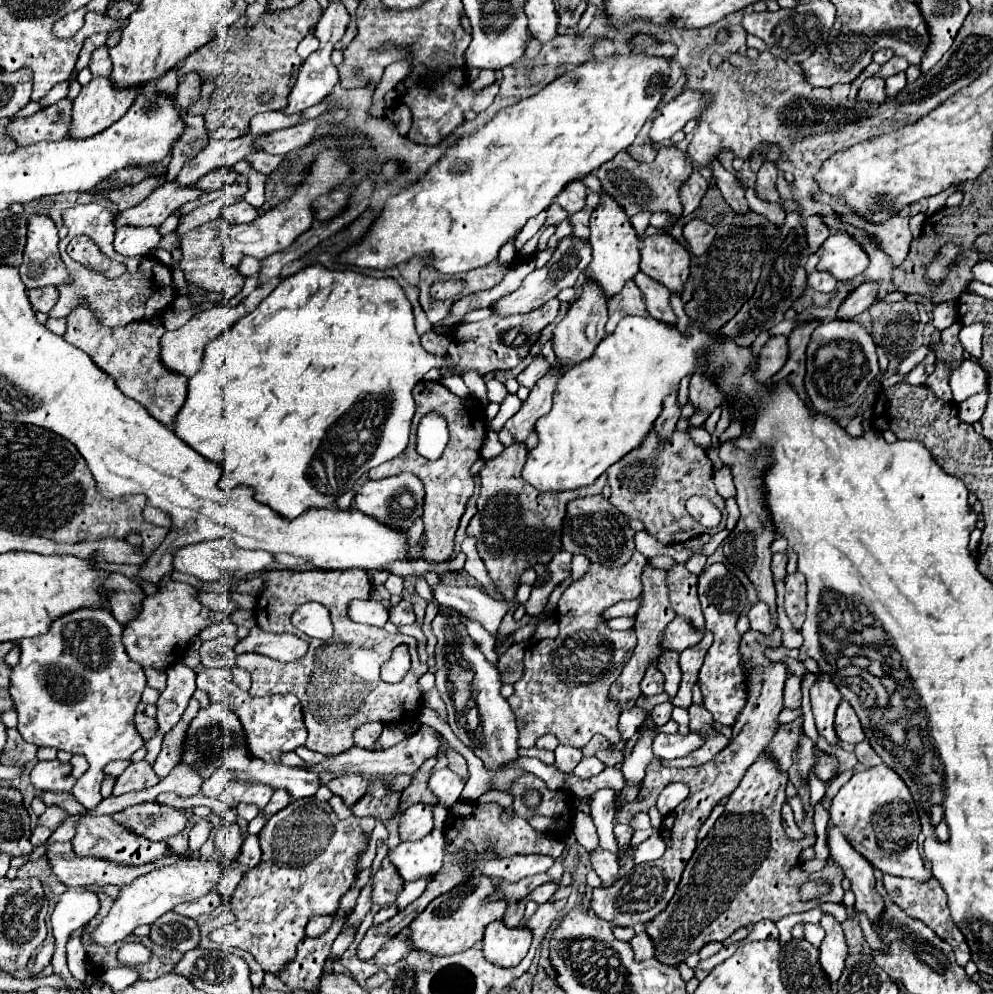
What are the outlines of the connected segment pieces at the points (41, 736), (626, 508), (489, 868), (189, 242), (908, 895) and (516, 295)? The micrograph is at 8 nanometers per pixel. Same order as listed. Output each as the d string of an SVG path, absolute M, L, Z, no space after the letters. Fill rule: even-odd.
M80 608L56 618L48 634L20 640L20 662L10 674L10 696L14 700L14 708L18 708L18 732L26 742L36 746L52 746L56 750L86 756L90 768L72 788L72 794L86 810L94 810L102 800L102 768L110 760L130 760L132 754L144 744L132 724L144 688L144 670L124 652L122 624L112 618L110 610Z
M650 430L644 442L638 446L638 450L632 450L620 462L616 462L616 466L610 466L606 470L608 484L612 488L610 502L626 518L642 520L646 526L646 532L652 534L662 544L686 542L694 536L716 534L726 528L724 498L716 492L712 474L714 470L706 450L690 438L688 430L682 430L682 432L674 430L666 442L662 442L658 434ZM694 494L702 494L712 502L718 502L718 510L722 512L722 522L716 528L704 528L686 512L684 504Z
M512 856L504 860L490 860L480 866L480 874L492 878L492 880L508 880L516 882L524 876L532 876L538 872L548 872L552 868L554 860L548 856Z
M222 218L206 222L186 234L182 234L178 240L178 246L182 250L182 258L178 262L178 268L184 272L184 278L188 282L192 282L196 288L200 288L204 292L218 292L224 298L234 298L242 290L244 276L238 270L230 270L222 262L224 246L228 246L228 226Z
M884 874L884 888L888 892L888 898L890 902L894 902L896 906L900 906L910 918L918 918L920 922L924 922L928 928L932 928L944 942L948 942L954 950L954 956L956 956L956 962L960 966L966 966L968 960L970 960L970 950L968 950L968 944L962 936L962 932L958 930L958 926L952 922L950 918L950 910L948 910L948 904L946 904L946 894L942 890L942 886L930 878L928 882L916 882L912 878L896 878L896 876L888 876Z
M568 236L568 238L560 240L558 248L556 248L556 252L552 256L552 260L544 268L536 268L530 276L526 276L524 282L522 282L522 286L516 292L512 292L512 294L496 300L494 304L490 304L492 312L496 316L512 316L512 314L526 314L526 312L532 312L532 310L544 306L544 302L556 298L562 288L574 286L574 282L586 270L586 266L588 266L590 260L592 260L592 246L590 244L580 242L574 236Z

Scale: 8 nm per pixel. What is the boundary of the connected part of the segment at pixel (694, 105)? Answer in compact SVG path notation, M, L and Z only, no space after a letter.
M686 90L686 92L678 94L664 108L660 108L656 118L652 120L652 128L648 134L650 142L660 144L660 142L668 140L674 132L682 130L688 120L700 116L704 106L706 106L706 102L700 92Z

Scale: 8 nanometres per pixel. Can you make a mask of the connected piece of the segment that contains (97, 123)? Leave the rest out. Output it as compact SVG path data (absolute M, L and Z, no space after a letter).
M94 78L90 84L86 84L80 94L74 100L72 108L72 120L70 120L70 138L90 138L96 136L98 132L106 130L114 122L118 122L126 110L134 104L136 96L142 90L138 88L128 88L128 90L116 90L108 78Z

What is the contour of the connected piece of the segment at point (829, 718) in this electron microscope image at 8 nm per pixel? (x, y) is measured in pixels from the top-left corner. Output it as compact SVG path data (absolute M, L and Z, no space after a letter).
M820 672L816 682L810 688L810 702L812 702L812 712L816 718L816 728L822 738L826 738L830 744L838 742L838 736L834 732L834 712L840 704L842 696L838 688L832 684L830 676Z

